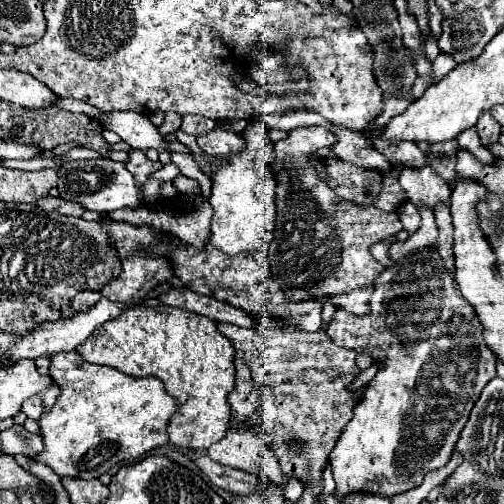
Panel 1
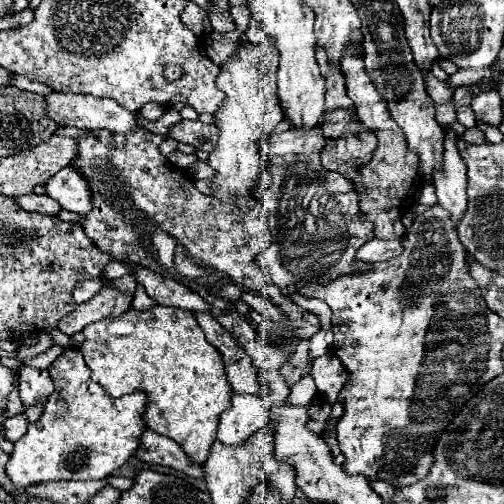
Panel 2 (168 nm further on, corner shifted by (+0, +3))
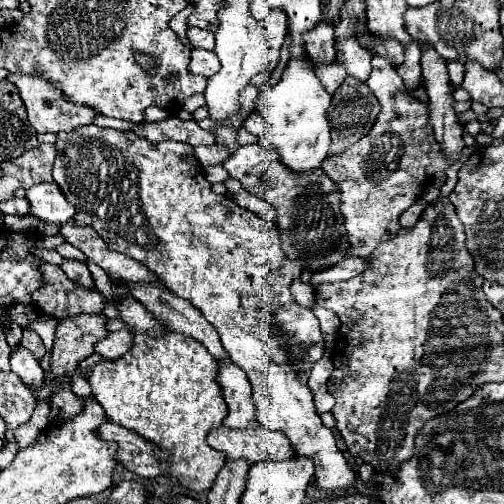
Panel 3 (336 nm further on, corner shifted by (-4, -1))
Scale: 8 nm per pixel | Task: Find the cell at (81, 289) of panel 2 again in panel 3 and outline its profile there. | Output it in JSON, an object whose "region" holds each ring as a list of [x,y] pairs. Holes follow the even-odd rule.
{"region":[[[65,260],[61,264],[61,270],[69,276],[69,280],[73,280],[75,284],[79,286],[85,286],[85,288],[95,288],[95,280],[87,268],[85,262],[79,262],[79,260]]]}

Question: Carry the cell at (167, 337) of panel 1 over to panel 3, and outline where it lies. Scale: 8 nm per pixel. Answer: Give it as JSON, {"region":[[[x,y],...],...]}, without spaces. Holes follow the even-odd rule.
{"region":[[[133,332],[131,350],[117,360],[91,366],[87,380],[95,400],[113,424],[131,428],[169,450],[173,454],[171,478],[201,492],[213,486],[217,472],[225,464],[223,452],[215,452],[207,444],[207,432],[219,428],[227,416],[227,404],[215,376],[217,360],[195,338],[177,332],[161,336]]]}

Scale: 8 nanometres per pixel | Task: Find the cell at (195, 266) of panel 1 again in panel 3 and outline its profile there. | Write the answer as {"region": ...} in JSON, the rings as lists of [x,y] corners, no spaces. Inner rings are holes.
{"region":[[[83,126],[71,132],[57,134],[57,158],[53,164],[53,180],[59,184],[67,200],[77,208],[75,224],[91,226],[111,250],[129,254],[131,258],[145,262],[155,272],[167,290],[189,300],[219,332],[223,348],[229,352],[231,362],[245,370],[251,386],[255,406],[259,410],[259,422],[283,432],[297,456],[305,456],[315,464],[315,486],[323,492],[347,490],[355,484],[357,474],[347,464],[345,456],[337,448],[335,436],[323,426],[313,406],[313,394],[307,386],[313,364],[323,356],[325,342],[319,330],[317,316],[301,308],[289,294],[289,286],[271,284],[273,268],[281,268],[283,274],[293,274],[281,250],[281,240],[275,224],[265,222],[259,214],[237,206],[229,196],[213,194],[211,184],[195,168],[195,162],[185,162],[185,156],[193,156],[193,148],[183,142],[149,142],[135,136],[135,132],[123,132],[115,128]]]}

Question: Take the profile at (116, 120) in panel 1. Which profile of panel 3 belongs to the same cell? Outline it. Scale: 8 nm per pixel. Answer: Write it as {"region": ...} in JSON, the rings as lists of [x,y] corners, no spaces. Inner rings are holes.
{"region":[[[9,74],[7,78],[9,82],[13,82],[19,88],[19,94],[25,102],[27,108],[27,116],[31,126],[41,134],[41,132],[71,132],[79,126],[89,126],[95,122],[95,118],[99,116],[99,112],[95,112],[95,108],[87,108],[83,104],[71,104],[71,100],[67,100],[63,96],[63,92],[59,92],[53,84],[47,84],[47,80],[39,78],[39,76],[25,76],[25,74]]]}

